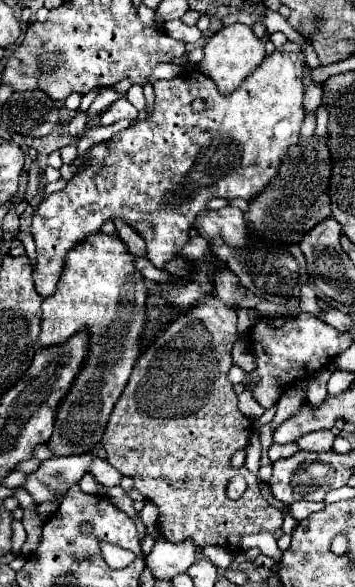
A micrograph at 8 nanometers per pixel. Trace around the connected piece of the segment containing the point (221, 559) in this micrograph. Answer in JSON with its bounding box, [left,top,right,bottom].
[203,546,232,569]

